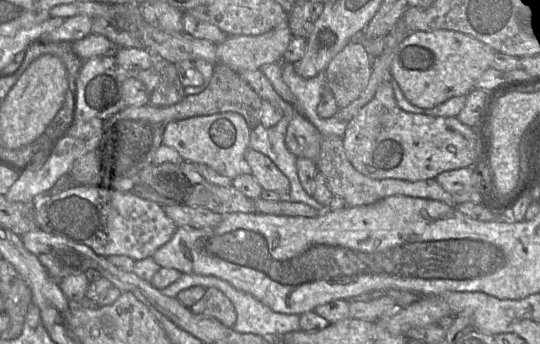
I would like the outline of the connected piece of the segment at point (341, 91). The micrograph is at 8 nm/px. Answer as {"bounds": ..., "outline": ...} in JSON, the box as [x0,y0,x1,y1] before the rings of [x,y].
{"bounds":[325,41,372,108],"outline":[[[351,41],[330,61],[325,70],[327,83],[339,108],[346,107],[365,89],[372,59],[360,42]]]}

